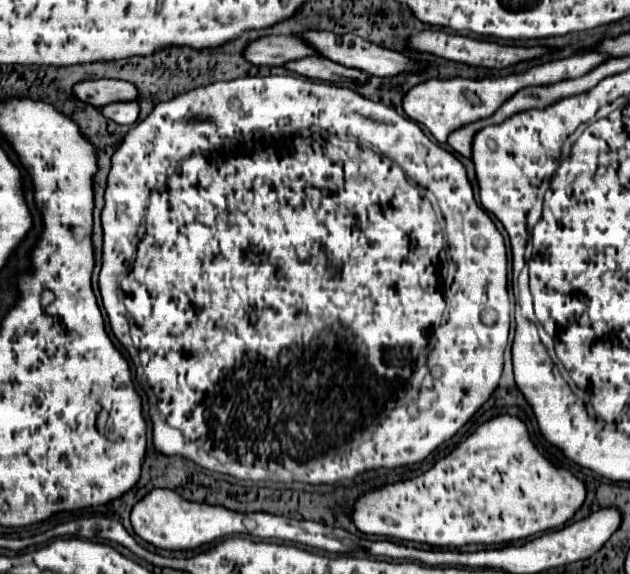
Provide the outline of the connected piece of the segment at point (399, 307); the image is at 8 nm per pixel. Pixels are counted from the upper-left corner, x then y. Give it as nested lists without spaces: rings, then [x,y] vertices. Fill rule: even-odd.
[[[295,74],[266,76],[266,78],[246,76],[246,78],[216,82],[210,86],[202,86],[202,88],[184,92],[168,102],[156,104],[152,114],[144,122],[138,122],[126,134],[124,142],[120,144],[120,148],[112,156],[112,170],[108,176],[108,186],[106,186],[104,198],[106,198],[106,206],[102,210],[102,228],[104,228],[104,264],[102,264],[102,268],[104,270],[100,272],[100,294],[102,294],[102,302],[108,312],[110,326],[114,330],[116,338],[124,344],[130,358],[140,356],[142,366],[140,366],[140,362],[136,366],[138,384],[142,386],[142,378],[144,378],[144,370],[146,370],[144,380],[150,386],[150,390],[154,392],[154,396],[158,398],[160,416],[154,416],[154,420],[152,420],[154,422],[152,436],[154,436],[156,450],[160,450],[162,454],[168,454],[168,456],[178,454],[178,456],[184,456],[208,470],[216,470],[216,472],[226,470],[226,474],[240,478],[240,480],[272,480],[272,482],[294,482],[296,480],[296,482],[306,482],[306,484],[334,484],[334,482],[340,482],[346,478],[354,478],[356,474],[362,474],[364,470],[372,470],[372,468],[380,468],[380,466],[396,468],[396,466],[406,466],[406,464],[414,464],[414,462],[424,460],[438,444],[452,438],[470,420],[470,416],[490,398],[490,394],[498,386],[498,380],[502,374],[502,364],[504,364],[502,354],[504,354],[504,348],[508,342],[508,330],[510,330],[510,300],[508,300],[508,290],[506,290],[504,238],[496,230],[496,226],[490,220],[490,216],[486,214],[486,210],[482,210],[476,204],[474,194],[472,194],[472,186],[466,178],[466,168],[462,166],[462,162],[454,154],[450,154],[448,150],[440,148],[440,144],[434,144],[416,122],[400,116],[396,110],[392,110],[380,102],[372,102],[368,98],[362,98],[358,92],[344,88],[344,86],[308,80],[308,78],[302,78],[302,76]],[[434,200],[442,208],[440,212],[444,218],[444,226],[440,226],[440,222],[438,222]],[[444,244],[446,244],[448,256],[452,258],[452,262],[456,266],[452,284],[448,288],[444,286],[442,268],[440,268],[440,264],[442,264],[440,252],[444,250]],[[480,316],[494,316],[494,322],[484,324]],[[130,318],[134,318],[134,342],[132,342],[132,334],[130,334]]]

